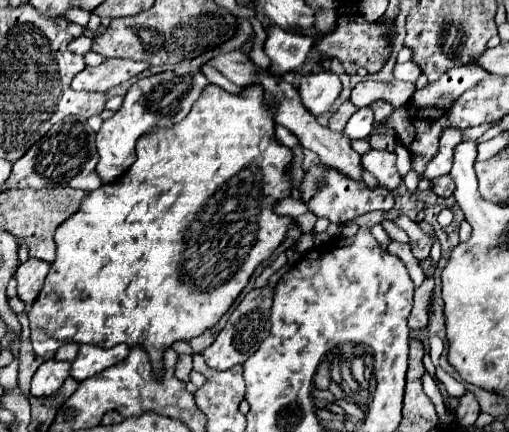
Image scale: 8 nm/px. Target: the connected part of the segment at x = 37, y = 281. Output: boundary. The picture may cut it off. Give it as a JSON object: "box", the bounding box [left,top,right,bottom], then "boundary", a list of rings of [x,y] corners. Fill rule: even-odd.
{"box":[16,258,50,306],"boundary":[[[28,258],[24,264],[20,264],[16,272],[18,298],[22,298],[26,306],[30,306],[38,296],[38,292],[42,290],[48,272],[50,272],[50,262],[40,262],[38,258]]]}

